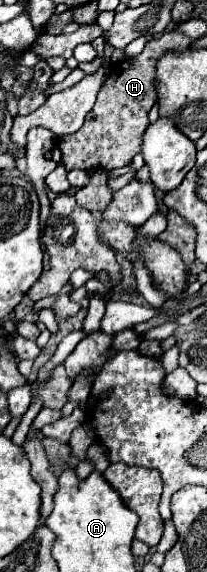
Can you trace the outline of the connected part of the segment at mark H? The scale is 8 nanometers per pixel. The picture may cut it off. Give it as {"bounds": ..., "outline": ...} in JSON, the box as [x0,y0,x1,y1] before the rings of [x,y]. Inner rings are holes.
{"bounds":[59,31,191,171],"outline":[[[165,31],[161,37],[149,41],[145,49],[135,57],[135,63],[121,61],[115,65],[113,73],[105,79],[97,93],[95,107],[86,115],[83,127],[59,139],[59,149],[63,153],[61,161],[67,171],[71,169],[117,169],[131,163],[131,159],[141,151],[143,133],[149,125],[149,111],[155,103],[155,63],[167,51],[189,49],[191,39],[179,31]]]}

